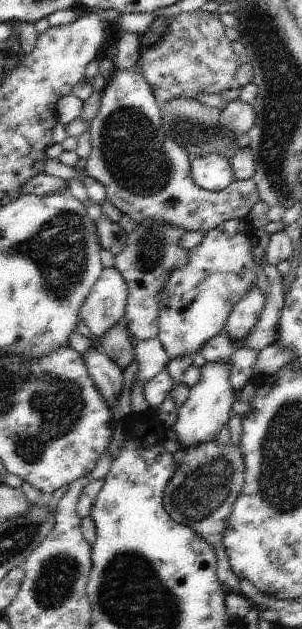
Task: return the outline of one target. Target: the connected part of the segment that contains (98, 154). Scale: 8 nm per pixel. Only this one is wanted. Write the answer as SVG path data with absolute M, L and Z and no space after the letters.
M131 67L129 69L117 70L116 74L108 79L108 84L102 93L102 105L98 116L91 123L91 128L89 129L93 142L93 153L87 159L88 163L86 166L87 175L93 177L99 183L101 183L107 193L107 203L113 205L119 209L120 212L127 213L127 215L131 215L138 224L143 223L143 221L165 221L167 225L177 225L177 227L183 227L183 229L187 229L187 231L200 231L201 233L209 234L214 229L217 229L219 225L226 224L227 222L235 219L243 219L246 220L247 216L253 209L255 209L255 205L259 203L262 199L261 189L259 189L258 181L255 179L247 179L247 180L236 180L233 185L230 185L227 189L224 189L222 192L212 192L208 189L203 189L203 186L198 184L198 181L195 181L194 176L194 160L195 158L183 145L179 145L179 142L175 141L175 139L171 139L171 137L167 137L164 131L164 121L163 119L163 111L161 107L159 107L159 102L157 96L155 95L153 85L147 81L147 78L143 75L143 69L139 69L138 67Z

